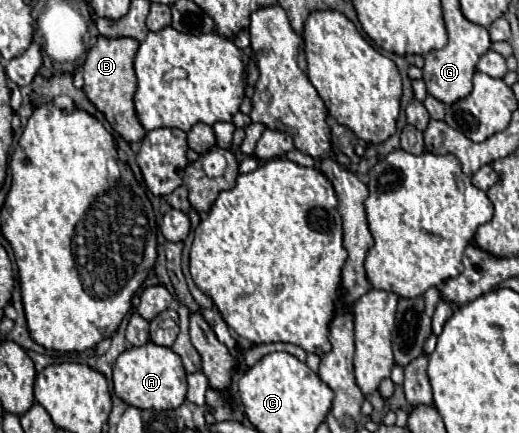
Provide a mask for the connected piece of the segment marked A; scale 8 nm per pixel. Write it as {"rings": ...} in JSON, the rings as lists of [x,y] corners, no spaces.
{"rings":[[[152,341],[120,353],[112,379],[116,395],[124,403],[140,409],[172,409],[180,407],[180,403],[186,399],[186,371],[182,367],[182,359],[170,347],[160,347]]]}

